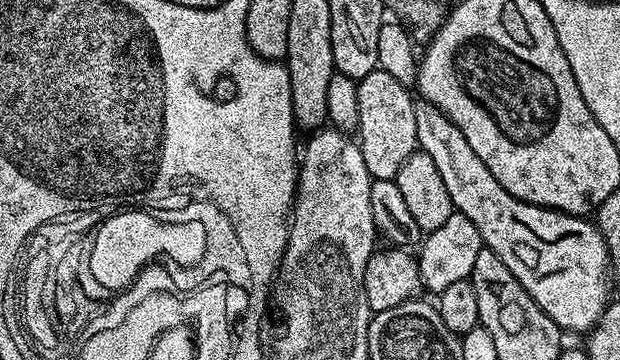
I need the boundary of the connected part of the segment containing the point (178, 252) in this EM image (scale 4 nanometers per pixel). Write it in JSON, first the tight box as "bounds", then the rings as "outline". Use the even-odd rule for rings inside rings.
{"bounds":[92,215,204,287],"outline":[[[122,215],[112,219],[112,223],[100,231],[92,256],[92,269],[101,283],[109,287],[123,286],[132,277],[133,271],[154,254],[169,250],[180,262],[193,262],[201,256],[203,245],[204,231],[200,231],[200,227],[196,227],[196,231],[175,225],[160,227],[156,219],[144,219],[144,215]]]}

